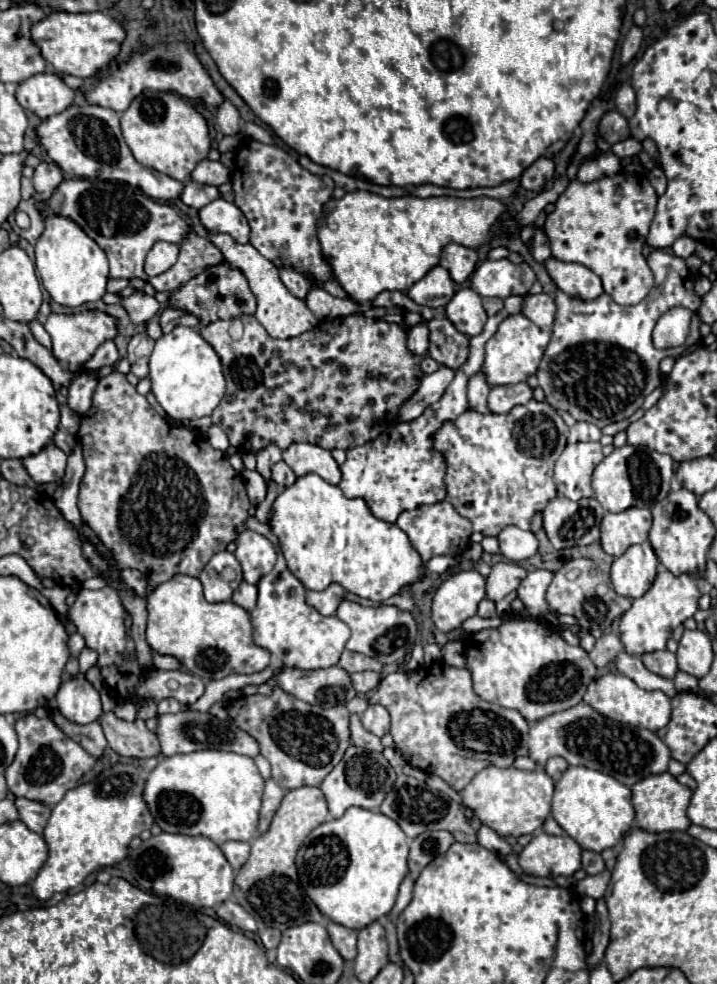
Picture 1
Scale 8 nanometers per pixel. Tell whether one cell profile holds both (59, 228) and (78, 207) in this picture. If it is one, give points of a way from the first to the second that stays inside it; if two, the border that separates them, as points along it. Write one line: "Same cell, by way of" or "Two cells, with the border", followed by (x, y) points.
Two cells, with the border (34, 246), (38, 243), (43, 231), (45, 231), (47, 219), (55, 215), (71, 219), (105, 252), (109, 264), (108, 279)

